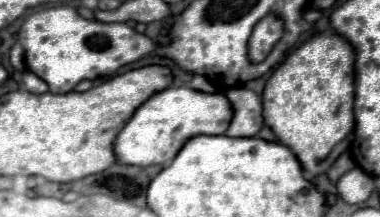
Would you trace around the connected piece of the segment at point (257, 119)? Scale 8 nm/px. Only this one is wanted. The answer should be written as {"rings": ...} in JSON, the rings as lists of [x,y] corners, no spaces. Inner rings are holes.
{"rings":[[[231,87],[227,97],[233,105],[233,121],[225,135],[229,137],[257,137],[263,129],[263,105],[255,91],[247,87]]]}

